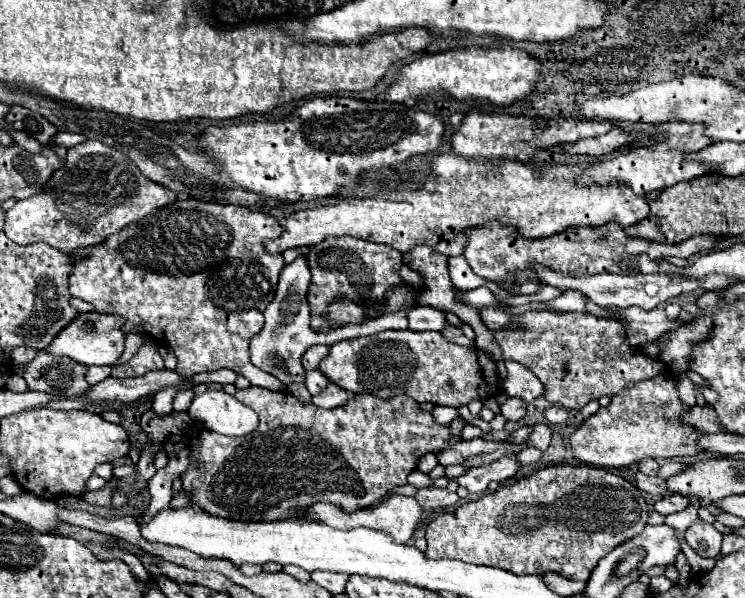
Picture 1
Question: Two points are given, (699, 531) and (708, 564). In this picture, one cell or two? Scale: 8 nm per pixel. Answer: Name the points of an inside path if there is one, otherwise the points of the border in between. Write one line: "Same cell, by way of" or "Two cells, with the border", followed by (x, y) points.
Two cells, with the border (684, 538), (698, 556), (717, 559)

